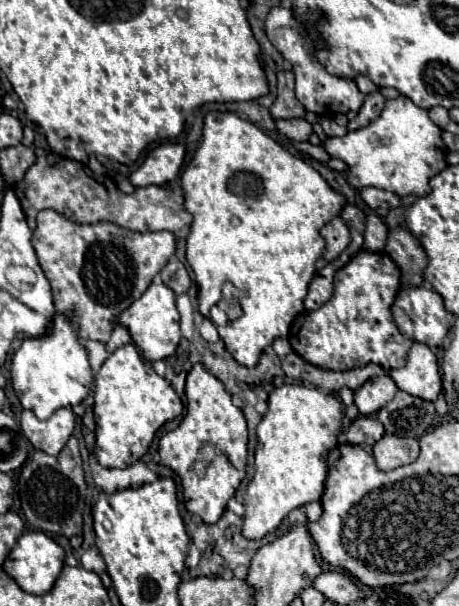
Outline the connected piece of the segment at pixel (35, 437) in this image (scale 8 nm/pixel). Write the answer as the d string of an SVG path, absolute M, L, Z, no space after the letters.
M61 408L47 420L37 420L33 412L21 414L21 430L35 450L57 456L73 434L75 416L71 410Z

